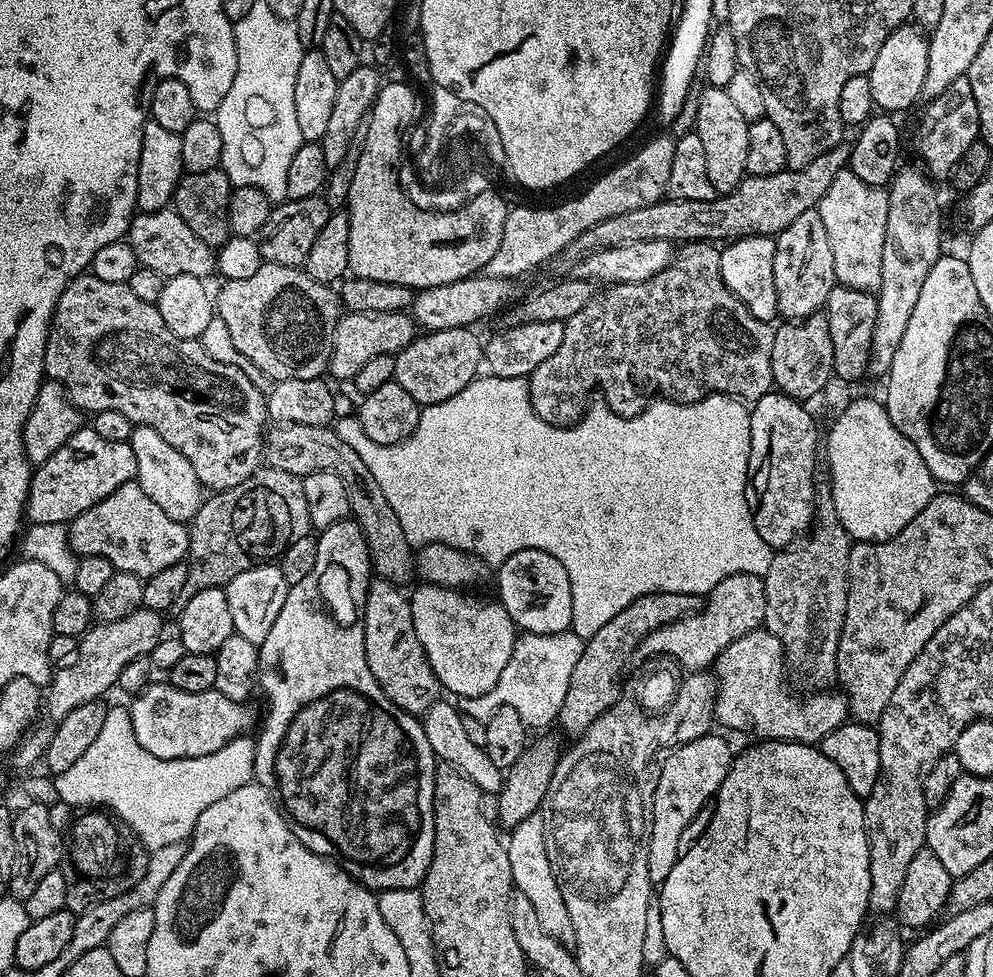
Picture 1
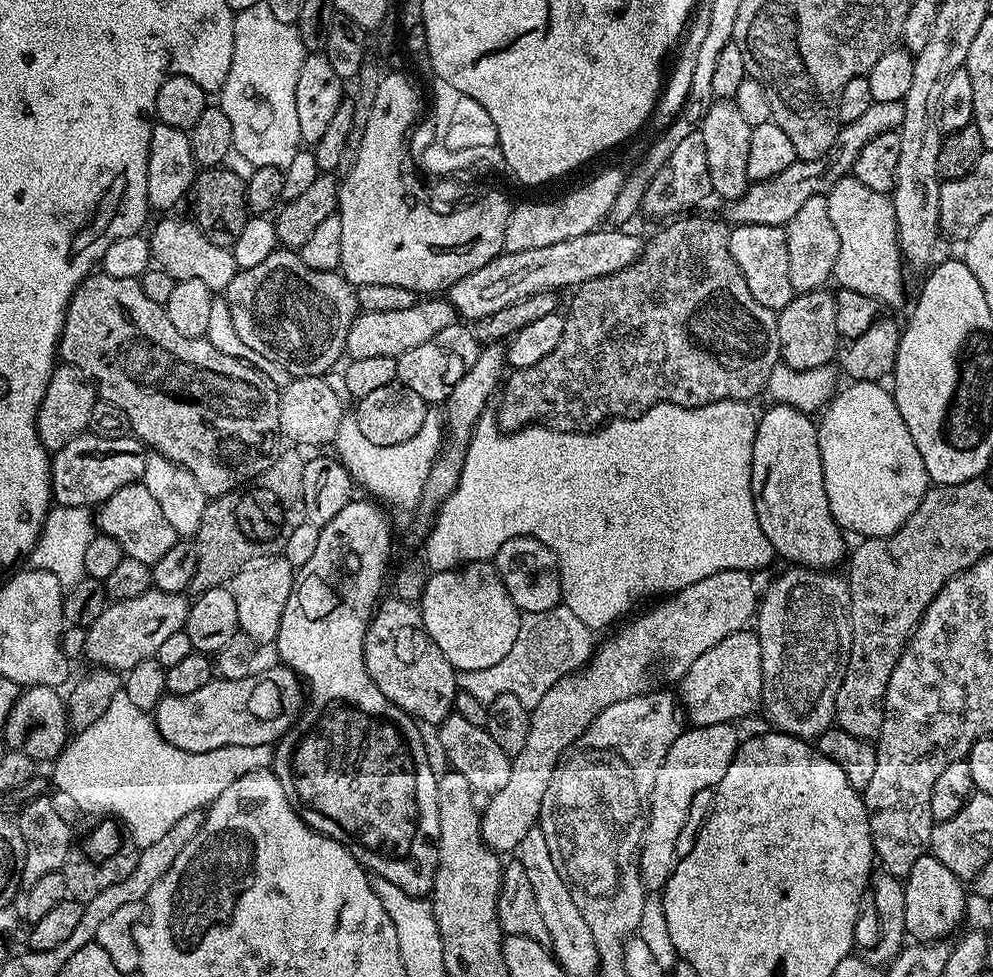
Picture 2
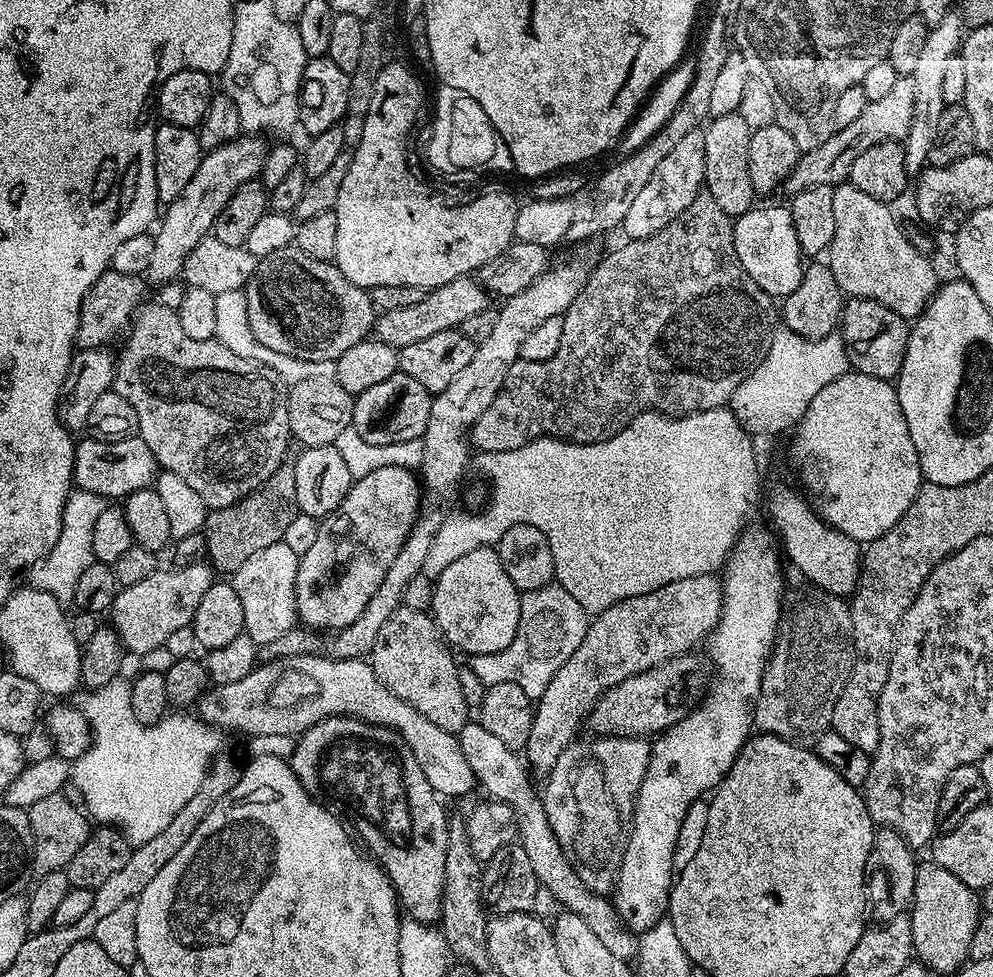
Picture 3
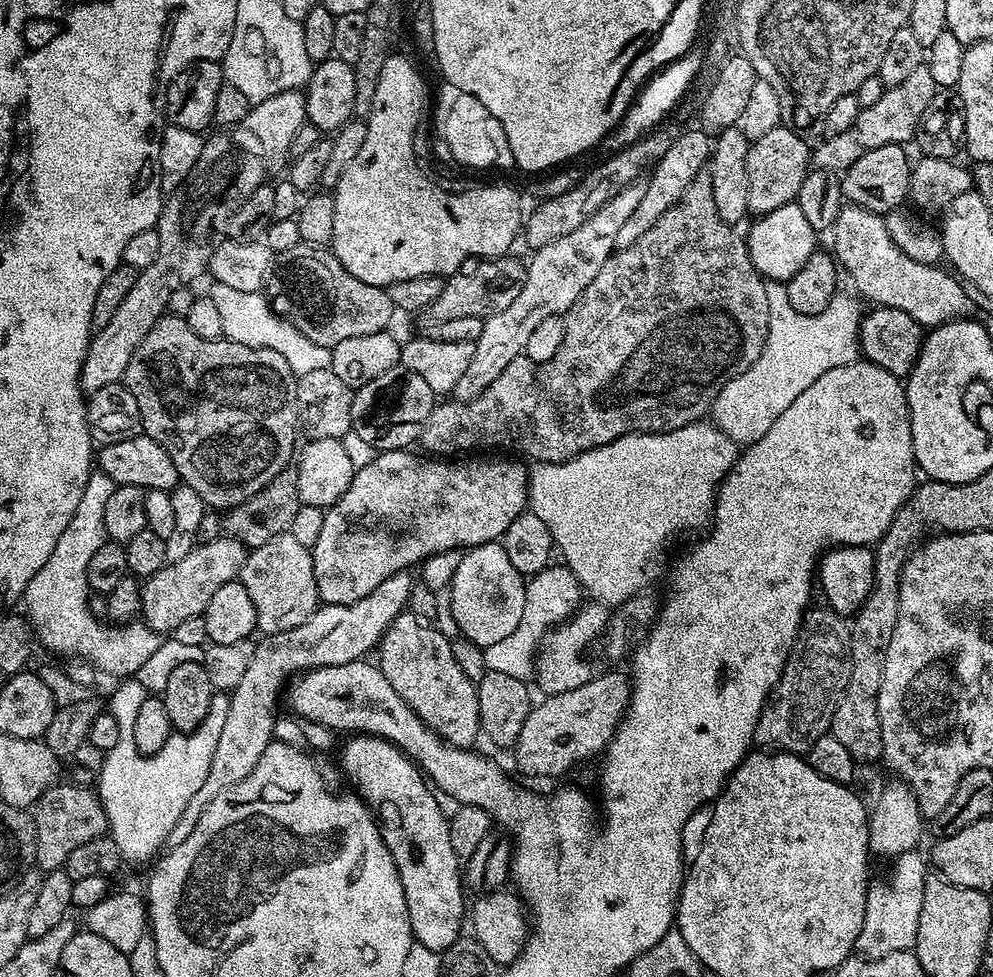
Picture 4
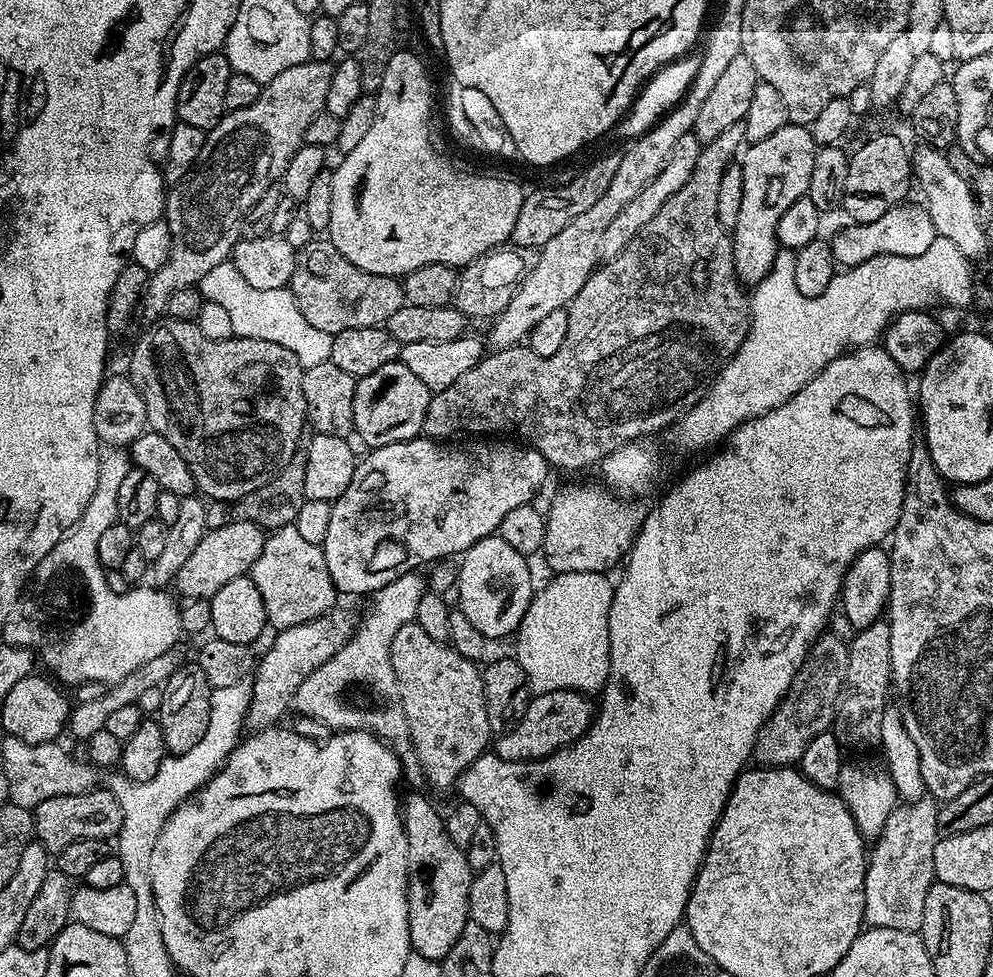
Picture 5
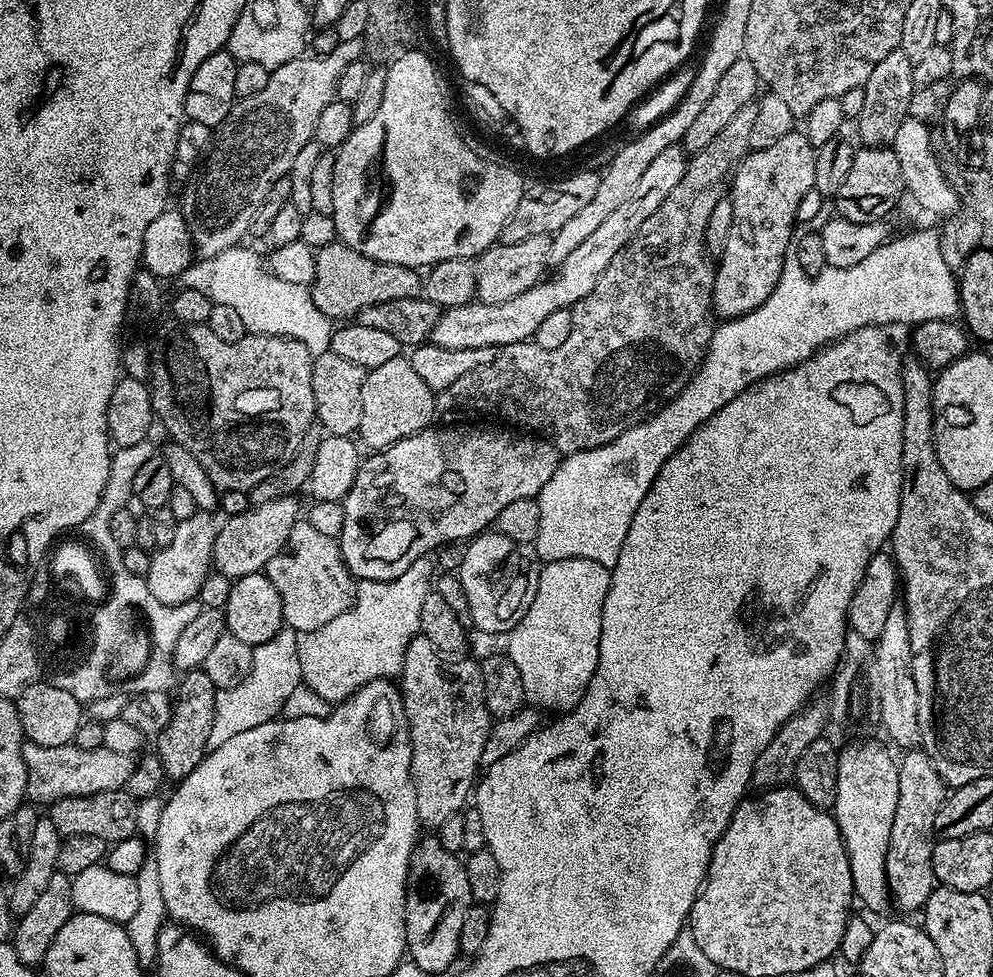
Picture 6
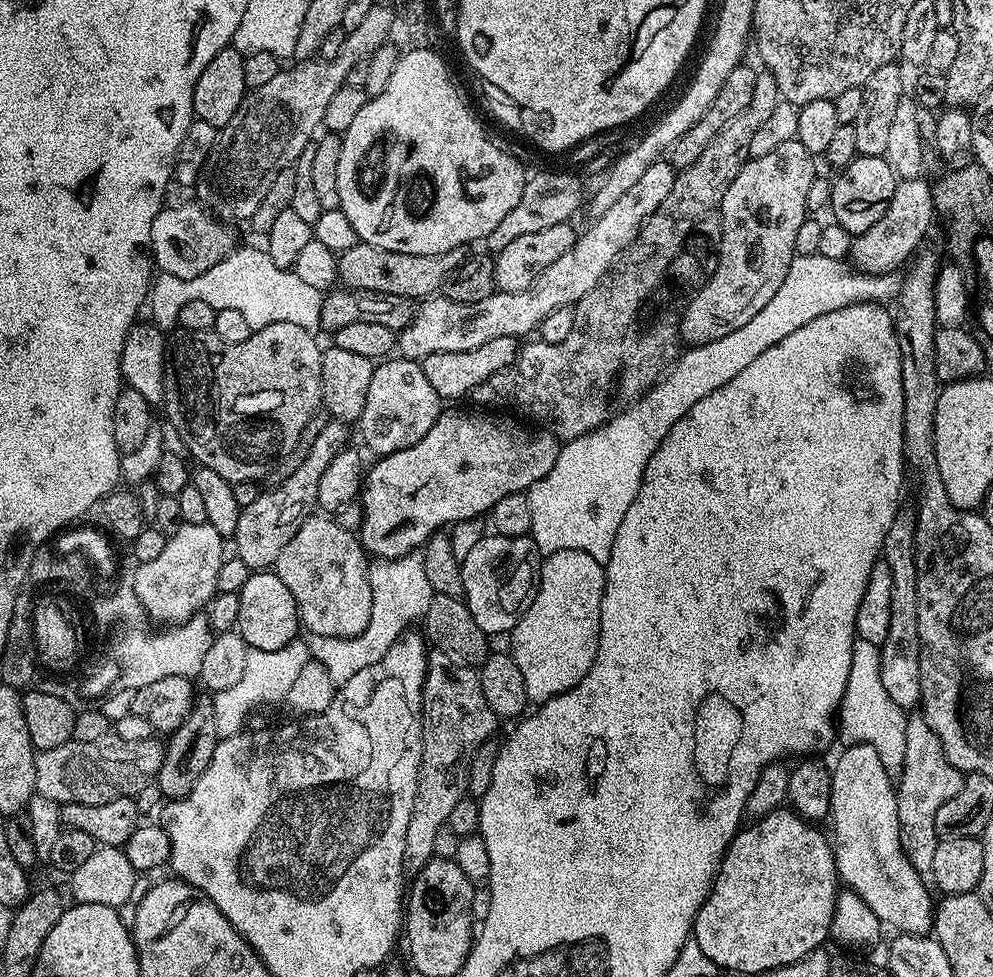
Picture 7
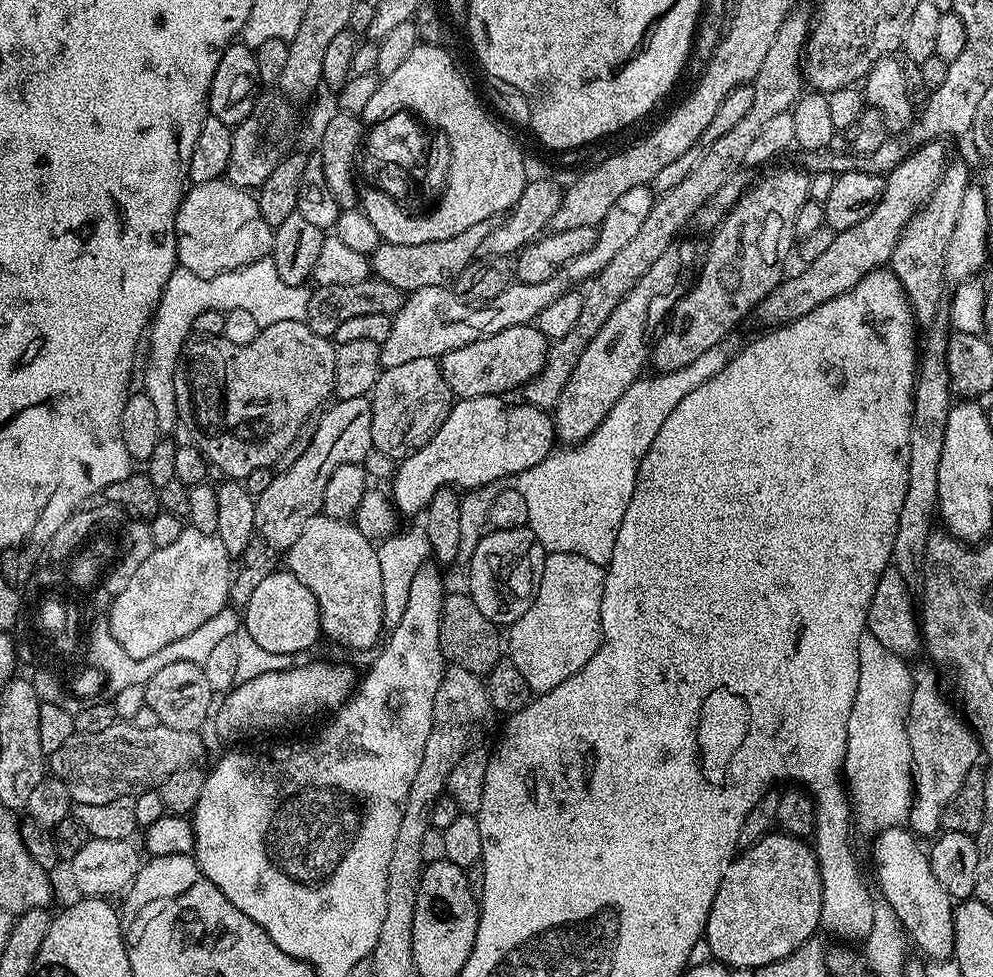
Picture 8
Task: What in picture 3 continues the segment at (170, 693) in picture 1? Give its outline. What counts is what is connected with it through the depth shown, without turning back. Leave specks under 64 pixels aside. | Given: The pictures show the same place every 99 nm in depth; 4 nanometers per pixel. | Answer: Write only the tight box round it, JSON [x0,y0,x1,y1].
[198,654,474,797]

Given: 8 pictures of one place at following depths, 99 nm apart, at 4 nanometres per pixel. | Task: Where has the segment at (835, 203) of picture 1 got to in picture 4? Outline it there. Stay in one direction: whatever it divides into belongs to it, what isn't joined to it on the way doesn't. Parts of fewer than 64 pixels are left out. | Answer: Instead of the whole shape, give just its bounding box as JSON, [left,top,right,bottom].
[830,204,977,330]

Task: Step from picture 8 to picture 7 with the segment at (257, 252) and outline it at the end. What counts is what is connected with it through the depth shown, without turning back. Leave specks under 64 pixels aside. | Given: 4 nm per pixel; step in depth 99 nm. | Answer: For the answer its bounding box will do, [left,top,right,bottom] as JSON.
[152,204,238,278]

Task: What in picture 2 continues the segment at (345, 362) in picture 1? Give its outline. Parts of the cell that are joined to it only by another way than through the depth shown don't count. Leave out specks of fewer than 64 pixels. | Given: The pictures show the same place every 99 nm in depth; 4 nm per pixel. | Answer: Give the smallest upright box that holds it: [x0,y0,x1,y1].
[344,298,457,360]

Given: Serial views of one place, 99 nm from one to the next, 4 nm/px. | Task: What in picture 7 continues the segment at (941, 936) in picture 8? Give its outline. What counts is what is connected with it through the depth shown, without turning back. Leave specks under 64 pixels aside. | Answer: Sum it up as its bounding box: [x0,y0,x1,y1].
[830,744,934,936]

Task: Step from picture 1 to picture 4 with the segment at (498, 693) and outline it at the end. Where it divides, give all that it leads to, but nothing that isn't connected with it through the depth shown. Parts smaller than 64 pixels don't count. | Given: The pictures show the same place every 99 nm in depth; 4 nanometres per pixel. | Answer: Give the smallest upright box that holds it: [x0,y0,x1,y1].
[484,562,582,682]

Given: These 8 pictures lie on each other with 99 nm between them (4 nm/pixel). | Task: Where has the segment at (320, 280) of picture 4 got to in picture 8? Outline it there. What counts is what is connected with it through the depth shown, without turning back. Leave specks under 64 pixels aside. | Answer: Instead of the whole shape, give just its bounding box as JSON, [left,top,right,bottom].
[370,221,493,294]

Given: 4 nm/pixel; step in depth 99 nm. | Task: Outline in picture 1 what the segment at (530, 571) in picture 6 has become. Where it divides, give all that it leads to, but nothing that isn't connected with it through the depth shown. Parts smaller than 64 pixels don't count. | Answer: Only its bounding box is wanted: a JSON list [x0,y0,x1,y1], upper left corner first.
[408,583,518,698]

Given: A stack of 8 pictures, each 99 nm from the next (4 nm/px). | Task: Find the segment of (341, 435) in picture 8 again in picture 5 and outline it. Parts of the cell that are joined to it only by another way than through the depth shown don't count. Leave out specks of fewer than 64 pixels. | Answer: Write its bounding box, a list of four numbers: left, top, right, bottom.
[174,518,265,601]

